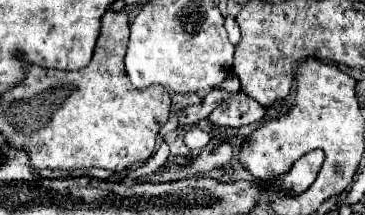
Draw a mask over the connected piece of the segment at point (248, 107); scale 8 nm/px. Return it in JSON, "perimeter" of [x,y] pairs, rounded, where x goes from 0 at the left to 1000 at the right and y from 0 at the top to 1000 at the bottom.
{"perimeter":[[[649,428],[649,437],[638,437],[638,456],[605,474],[573,530],[567,558],[595,586],[655,595],[655,586],[677,586],[693,567],[715,567],[721,540],[726,540],[726,502],[710,474],[699,474],[693,456],[682,456],[666,428]]]}

